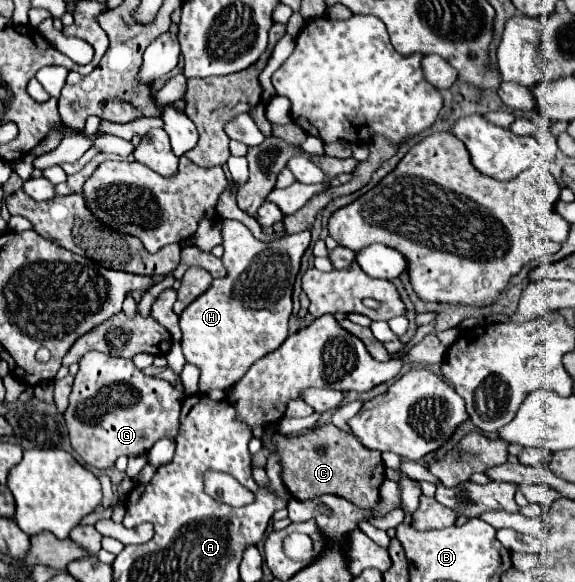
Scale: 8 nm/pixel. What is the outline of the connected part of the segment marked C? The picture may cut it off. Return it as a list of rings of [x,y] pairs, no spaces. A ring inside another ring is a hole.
[[[326,424],[326,426],[320,426],[304,436],[282,436],[282,434],[276,434],[274,436],[274,446],[280,450],[280,456],[282,456],[282,462],[284,462],[284,482],[290,490],[290,494],[296,498],[296,500],[312,500],[320,494],[340,494],[348,500],[352,500],[354,504],[358,506],[364,506],[364,508],[374,508],[376,502],[378,502],[378,488],[380,484],[384,482],[384,464],[382,464],[382,458],[380,458],[380,452],[378,450],[368,450],[364,448],[354,436],[346,434],[344,430],[336,428],[334,424]]]

